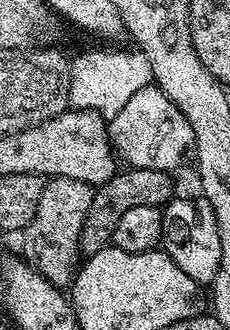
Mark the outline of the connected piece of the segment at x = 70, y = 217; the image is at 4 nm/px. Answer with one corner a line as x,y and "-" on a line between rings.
51,177
43,184
32,223
28,223
21,234
21,256
41,277
60,290
65,290
74,280
76,266
80,261
78,241
80,235
83,236
88,208
93,198
93,186
76,179

